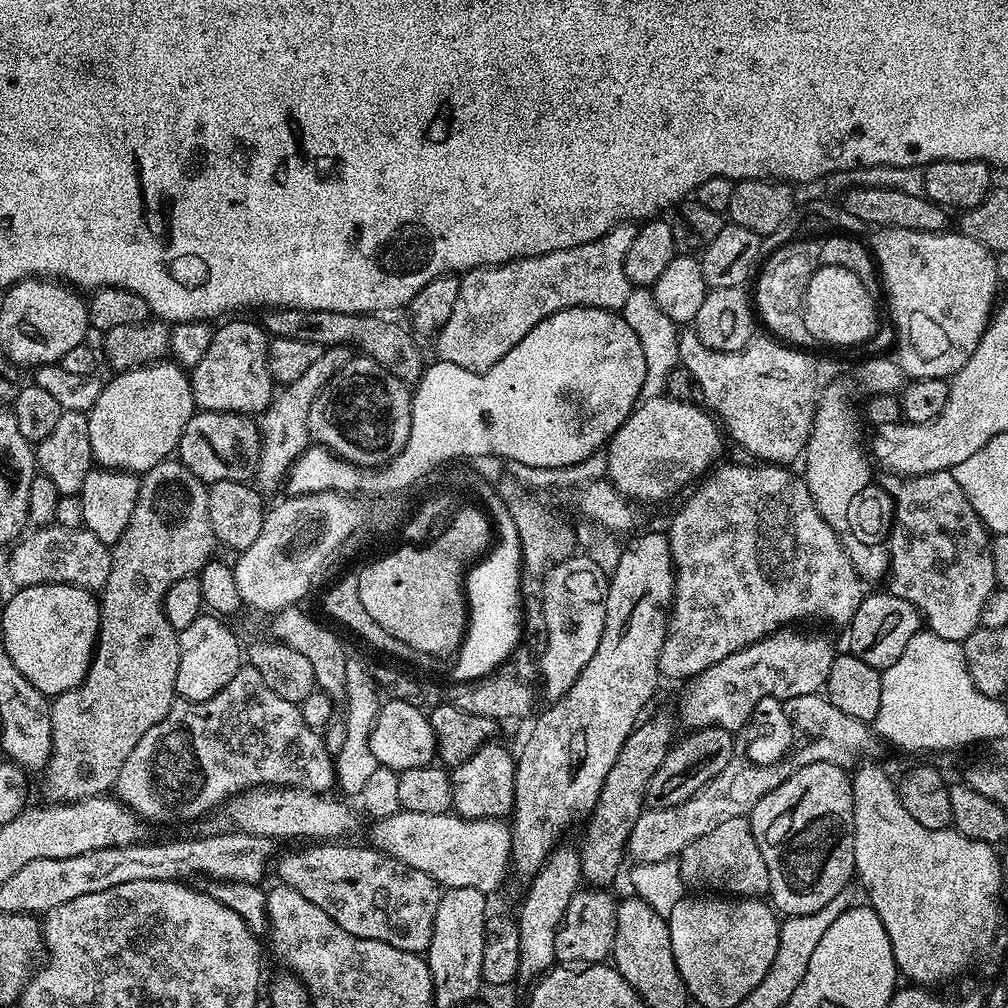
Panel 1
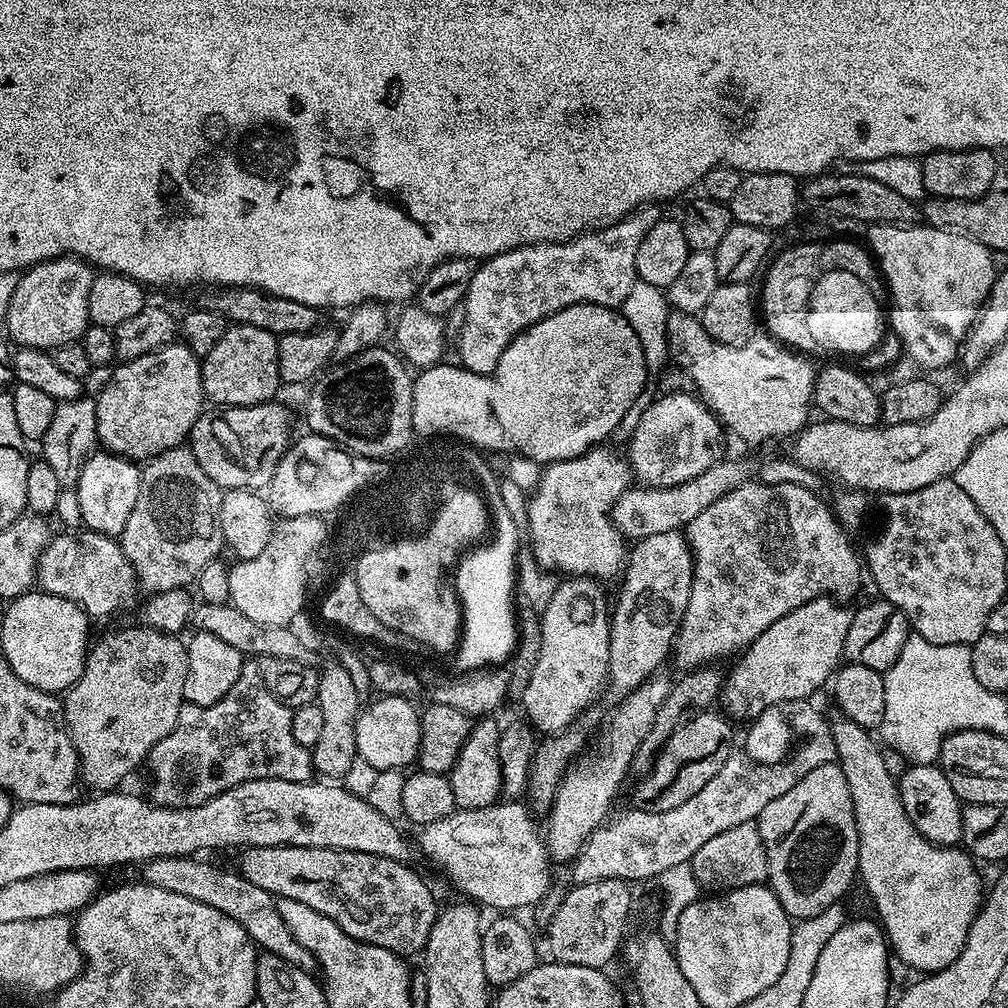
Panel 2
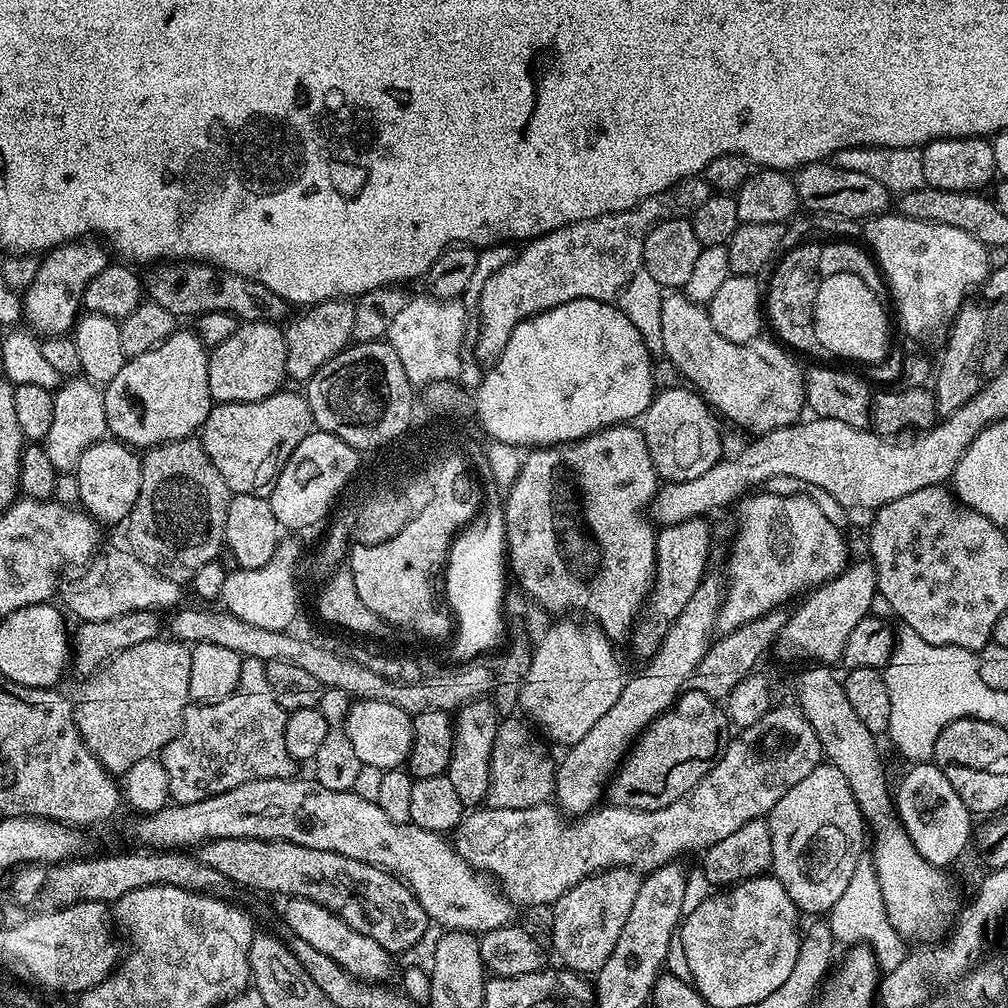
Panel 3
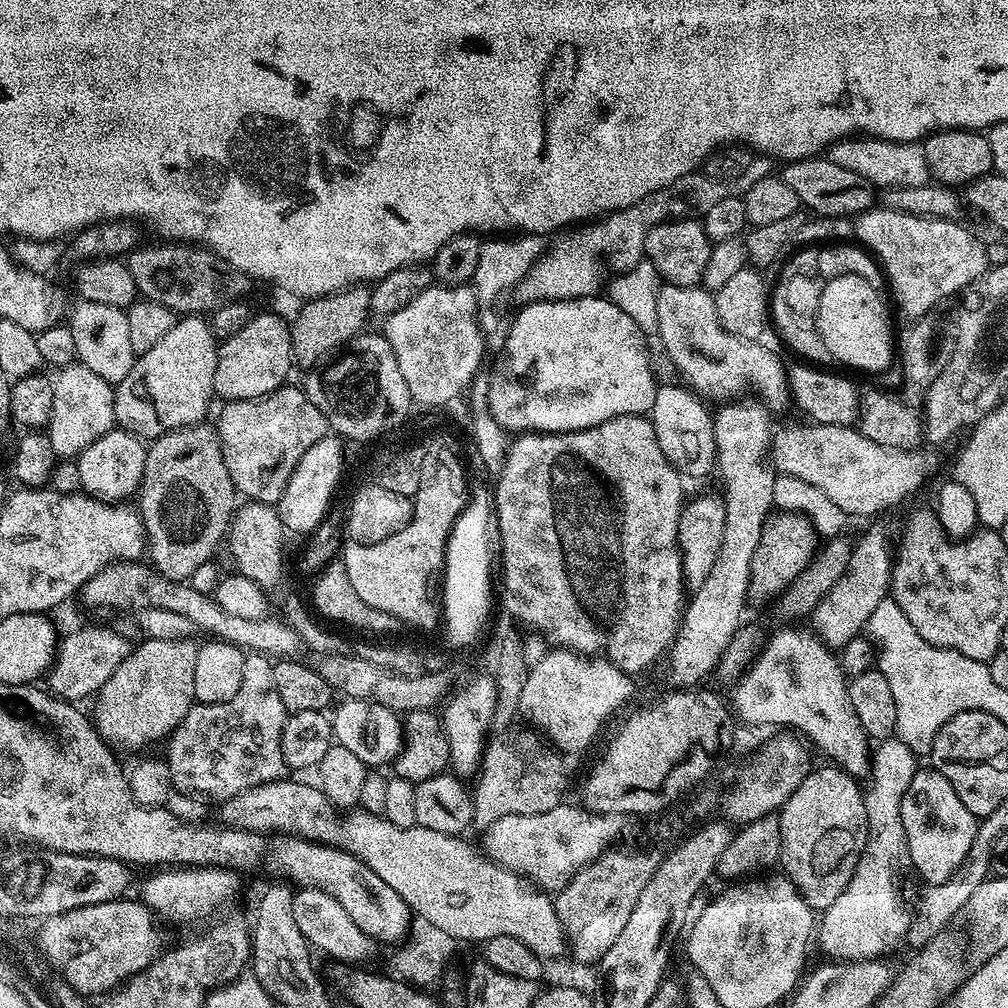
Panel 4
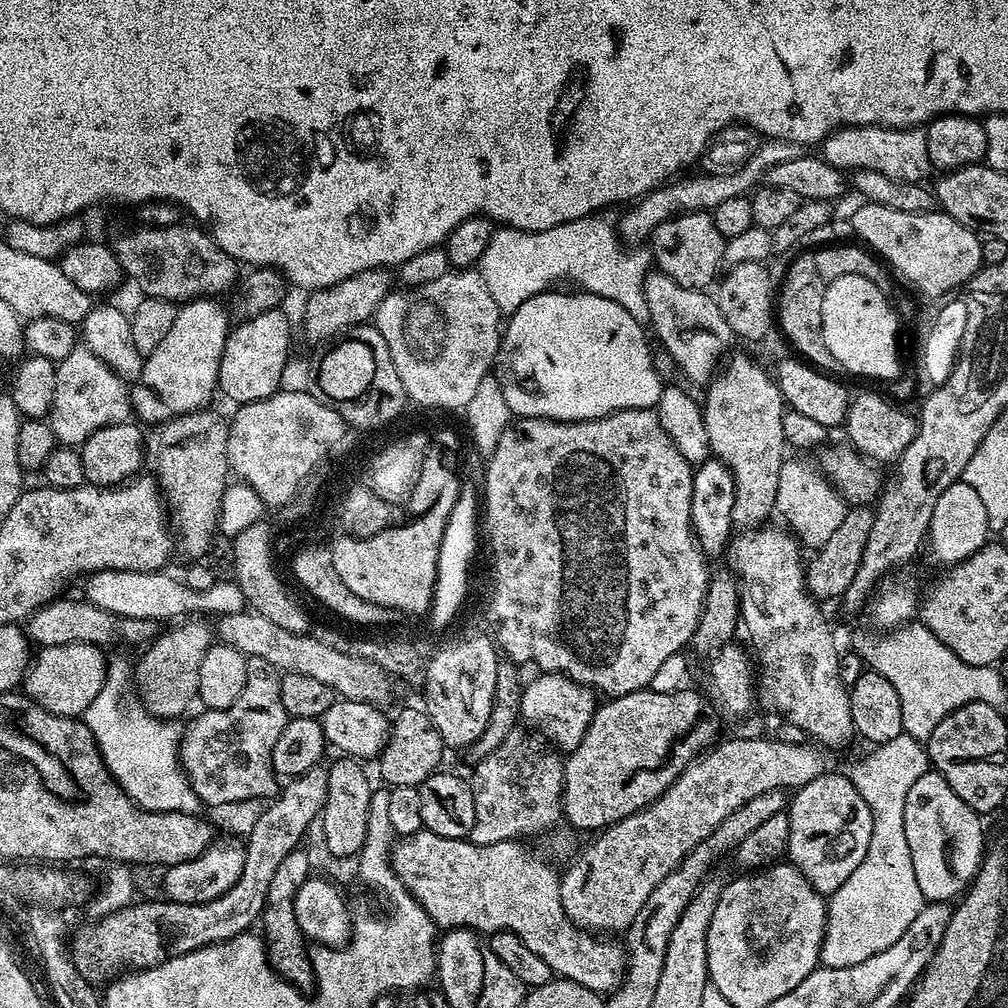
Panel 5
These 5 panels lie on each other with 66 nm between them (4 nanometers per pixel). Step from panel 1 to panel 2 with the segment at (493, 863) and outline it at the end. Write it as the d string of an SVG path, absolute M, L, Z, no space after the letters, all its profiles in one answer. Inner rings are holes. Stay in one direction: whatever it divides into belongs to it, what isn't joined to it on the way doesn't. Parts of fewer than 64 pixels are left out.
M497 802L485 808L465 808L452 812L446 818L419 829L420 852L434 867L441 868L452 879L453 886L468 895L465 897L469 901L485 909L500 908L496 910L504 914L516 910L512 908L528 908L547 894L554 865L548 855L545 837L532 821L533 813L525 808L520 802Z

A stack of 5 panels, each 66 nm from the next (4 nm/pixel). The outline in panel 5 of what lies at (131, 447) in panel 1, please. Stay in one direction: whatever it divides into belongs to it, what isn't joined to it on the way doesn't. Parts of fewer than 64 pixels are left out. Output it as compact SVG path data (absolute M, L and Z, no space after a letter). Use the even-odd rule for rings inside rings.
M212 298L202 300L190 300L179 305L180 313L174 318L174 326L170 334L162 338L158 350L154 350L144 361L144 369L138 380L131 385L130 399L133 413L141 421L149 420L153 426L159 426L165 420L172 420L176 416L199 412L207 408L213 402L212 395L218 392L218 370L222 362L222 350L226 346L226 338L230 331L230 312Z

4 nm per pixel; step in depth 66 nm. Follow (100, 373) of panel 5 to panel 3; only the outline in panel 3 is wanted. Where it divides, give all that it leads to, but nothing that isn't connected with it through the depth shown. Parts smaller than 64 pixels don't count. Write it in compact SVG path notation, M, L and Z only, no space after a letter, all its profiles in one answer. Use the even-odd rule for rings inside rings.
M68 378L54 392L54 422L50 425L50 434L42 442L50 462L54 462L57 473L75 473L78 458L86 454L90 446L109 435L106 422L104 393L92 380L87 378Z

